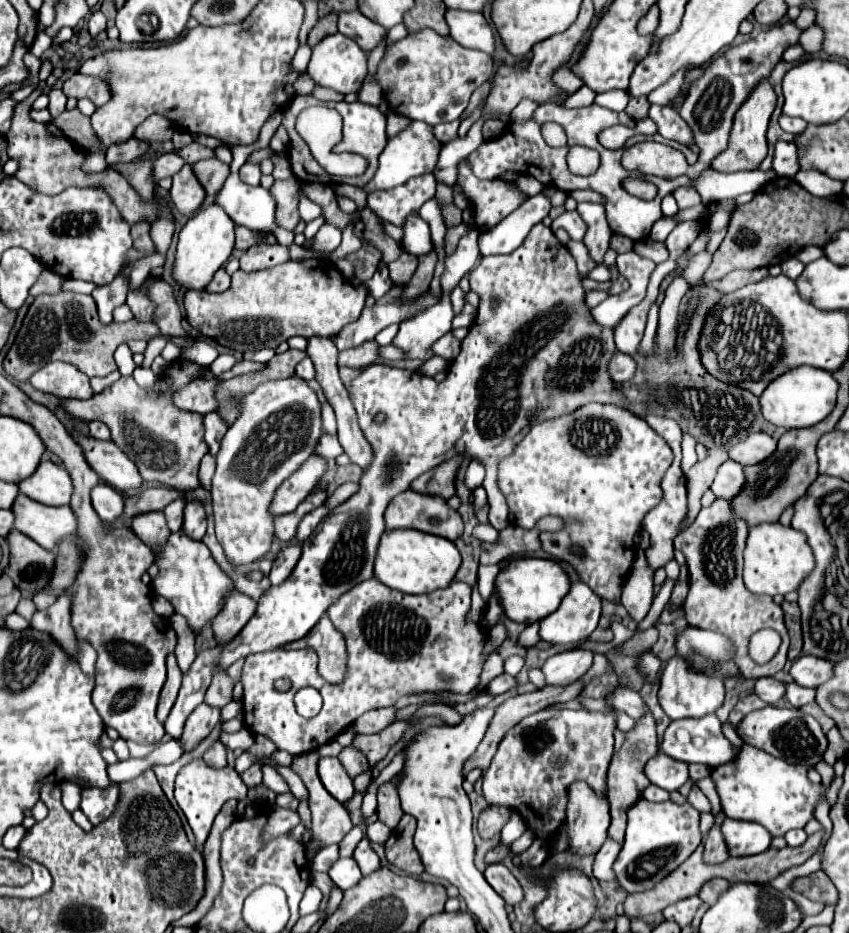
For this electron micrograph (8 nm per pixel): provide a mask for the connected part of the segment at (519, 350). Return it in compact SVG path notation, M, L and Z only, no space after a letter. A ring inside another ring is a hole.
M534 224L524 244L516 248L512 254L482 258L480 264L470 272L470 288L480 294L478 316L472 322L468 336L462 340L462 350L452 360L446 378L442 382L436 382L434 378L428 378L416 370L402 370L386 364L370 364L358 368L358 376L350 382L348 394L358 414L358 424L366 434L368 442L374 446L372 464L376 464L376 472L368 476L364 472L358 494L348 498L344 504L332 510L330 516L322 520L316 534L312 534L312 538L304 542L302 556L296 568L292 570L292 574L280 586L272 586L270 594L266 594L266 598L258 602L258 608L250 618L248 626L242 628L242 634L238 634L238 638L234 638L234 642L230 642L230 646L222 650L222 654L220 650L208 648L196 656L190 672L182 680L182 688L174 704L174 710L170 712L164 724L166 732L172 738L178 738L182 734L184 722L190 716L190 712L204 702L204 694L210 684L210 674L214 672L214 658L222 658L222 666L228 668L238 658L246 658L258 652L278 650L290 642L304 638L314 628L314 624L322 618L322 614L328 610L330 604L334 604L342 594L346 594L358 582L364 582L374 576L372 568L374 568L376 550L380 544L380 536L386 530L384 510L394 496L410 488L410 482L414 478L432 470L434 466L452 460L454 456L464 456L466 460L482 462L482 466L486 468L484 490L488 492L488 504L490 504L488 520L496 530L504 530L508 526L508 506L496 484L496 466L500 456L496 454L496 446L500 446L504 440L518 436L530 424L532 416L538 410L536 390L544 388L544 392L548 392L546 418L568 414L570 410L576 410L578 406L584 406L588 402L628 406L628 400L624 400L622 390L616 388L616 382L608 372L608 364L616 354L614 330L598 326L594 322L592 312L586 306L586 290L582 286L576 260L570 254L570 250L552 234L550 228L546 228L544 224ZM492 298L498 298L496 310L490 308ZM378 412L384 412L388 416L384 424L374 424L374 414Z

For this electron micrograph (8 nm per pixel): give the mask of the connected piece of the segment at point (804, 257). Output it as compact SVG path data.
M806 246L796 254L796 258L804 264L808 264L810 260L816 260L818 256L824 256L824 252L822 252L822 248L816 248L816 246Z

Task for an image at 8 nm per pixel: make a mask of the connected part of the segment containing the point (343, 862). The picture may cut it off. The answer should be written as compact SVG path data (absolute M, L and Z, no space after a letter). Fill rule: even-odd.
M350 856L350 858L338 858L332 868L328 870L328 876L334 880L334 884L340 888L340 890L348 890L348 888L354 888L360 880L362 880L362 874L360 874L360 868L356 864L356 860Z

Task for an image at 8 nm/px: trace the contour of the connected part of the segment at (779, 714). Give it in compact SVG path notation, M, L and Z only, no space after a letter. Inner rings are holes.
M766 706L762 710L750 712L738 726L738 736L776 756L776 758L784 758L788 764L804 764L804 766L816 766L818 762L822 762L824 752L828 750L828 738L822 732L820 724L816 718L804 714L802 710L796 708L776 708L776 706Z

